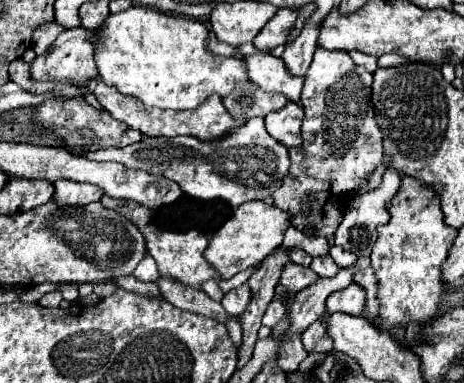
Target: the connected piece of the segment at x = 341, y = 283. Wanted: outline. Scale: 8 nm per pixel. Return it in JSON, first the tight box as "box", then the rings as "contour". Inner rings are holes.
{"box":[291,257,369,333],"contour":[[[361,257],[353,267],[349,269],[341,269],[335,277],[331,279],[317,279],[311,287],[299,291],[295,295],[295,301],[293,301],[293,309],[291,309],[291,325],[293,325],[293,333],[295,331],[305,331],[313,321],[317,321],[323,313],[325,313],[325,299],[339,291],[339,289],[345,289],[351,285],[351,277],[353,277],[353,271],[355,269],[365,269],[369,267],[369,259],[367,257]]]}

